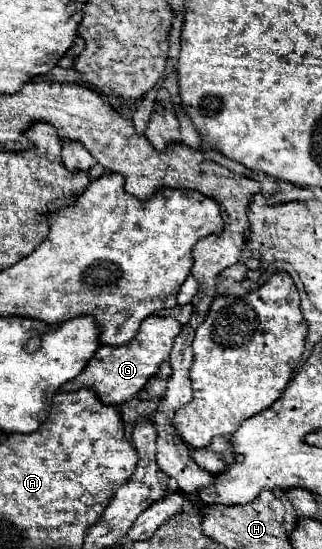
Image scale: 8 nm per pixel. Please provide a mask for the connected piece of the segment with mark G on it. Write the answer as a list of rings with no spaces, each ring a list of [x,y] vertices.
[[[156,314],[148,316],[144,324],[140,324],[134,342],[118,348],[100,346],[94,358],[90,358],[90,362],[86,364],[86,368],[74,380],[68,380],[62,386],[62,390],[76,392],[80,388],[92,388],[102,400],[102,404],[110,404],[110,406],[120,406],[122,402],[132,400],[140,392],[140,388],[144,388],[146,382],[160,370],[160,364],[168,362],[174,338],[180,334],[180,330],[182,326],[174,318],[164,318]]]

